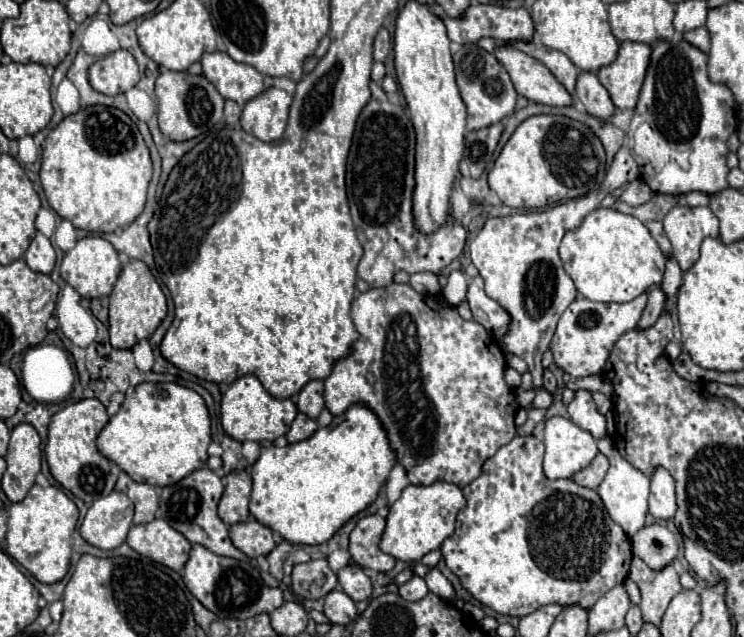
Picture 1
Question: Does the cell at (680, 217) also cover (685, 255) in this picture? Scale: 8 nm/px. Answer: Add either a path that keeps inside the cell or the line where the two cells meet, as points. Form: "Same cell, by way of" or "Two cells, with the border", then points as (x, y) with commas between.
Same cell, by way of (684, 254)

